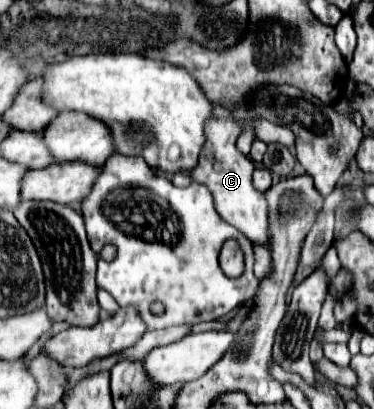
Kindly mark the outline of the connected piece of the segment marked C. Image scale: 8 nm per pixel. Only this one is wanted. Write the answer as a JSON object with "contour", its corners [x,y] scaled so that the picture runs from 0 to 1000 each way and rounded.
{"contour":[[[561,286],[551,296],[551,355],[540,359],[540,384],[529,384],[529,403],[508,418],[508,433],[561,462],[572,477],[572,501],[588,531],[626,550],[663,584],[711,599],[717,594],[717,516],[711,487],[674,452],[679,399],[631,364],[631,340],[647,325],[658,296],[636,296],[626,286]]]}

